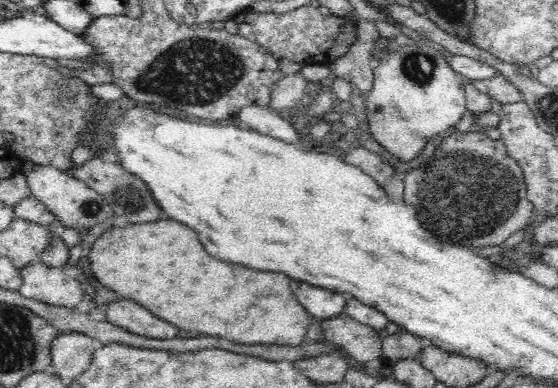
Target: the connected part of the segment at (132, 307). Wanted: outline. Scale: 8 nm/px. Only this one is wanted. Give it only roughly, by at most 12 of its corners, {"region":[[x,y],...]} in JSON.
{"region":[[133,300],[109,304],[107,321],[153,338],[173,338],[175,324]]}

